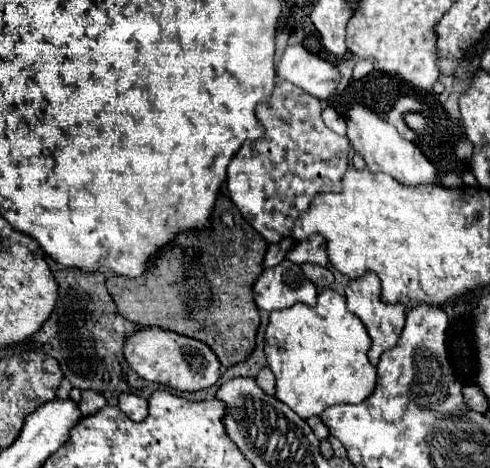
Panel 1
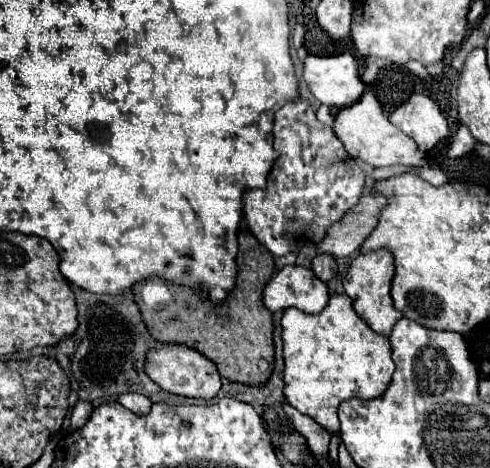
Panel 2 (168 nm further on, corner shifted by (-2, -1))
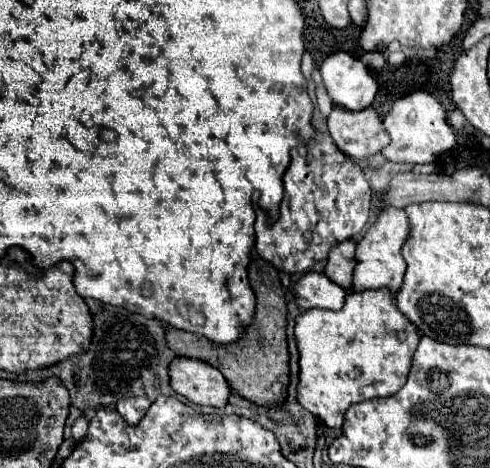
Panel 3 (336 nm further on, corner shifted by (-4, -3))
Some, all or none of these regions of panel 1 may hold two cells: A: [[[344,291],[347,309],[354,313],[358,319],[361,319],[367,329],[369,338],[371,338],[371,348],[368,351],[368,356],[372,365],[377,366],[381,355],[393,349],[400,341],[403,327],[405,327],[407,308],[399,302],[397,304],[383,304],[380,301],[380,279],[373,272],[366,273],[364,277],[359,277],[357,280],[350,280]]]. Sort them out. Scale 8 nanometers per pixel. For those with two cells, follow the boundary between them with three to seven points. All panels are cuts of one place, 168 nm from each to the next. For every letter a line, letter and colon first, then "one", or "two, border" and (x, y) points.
A: one

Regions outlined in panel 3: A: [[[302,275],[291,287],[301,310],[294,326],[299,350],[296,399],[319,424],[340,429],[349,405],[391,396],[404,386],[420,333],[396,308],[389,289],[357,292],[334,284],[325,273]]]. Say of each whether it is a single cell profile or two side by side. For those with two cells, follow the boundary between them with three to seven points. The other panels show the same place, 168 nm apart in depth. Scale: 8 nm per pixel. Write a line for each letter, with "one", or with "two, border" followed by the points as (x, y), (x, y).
A: two, border (347, 290), (342, 306), (338, 309), (314, 307), (301, 311)

